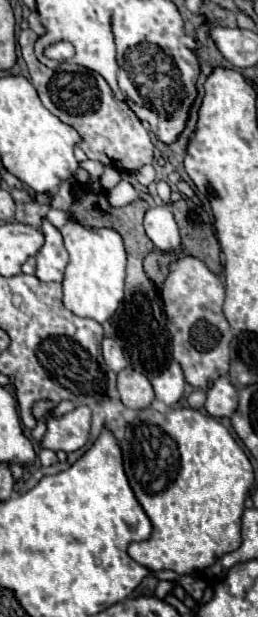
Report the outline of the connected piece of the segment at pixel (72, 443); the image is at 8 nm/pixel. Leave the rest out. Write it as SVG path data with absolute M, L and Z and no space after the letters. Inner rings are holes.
M78 405L74 411L48 421L48 431L40 441L42 449L50 451L76 451L88 441L90 409Z

